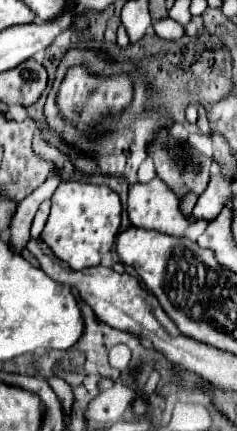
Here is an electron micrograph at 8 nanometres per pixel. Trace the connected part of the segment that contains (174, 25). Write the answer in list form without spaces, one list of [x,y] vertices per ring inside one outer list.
[[[159,18],[153,22],[153,30],[159,38],[165,38],[165,40],[177,40],[183,36],[183,26],[179,22],[175,22],[173,18]]]

